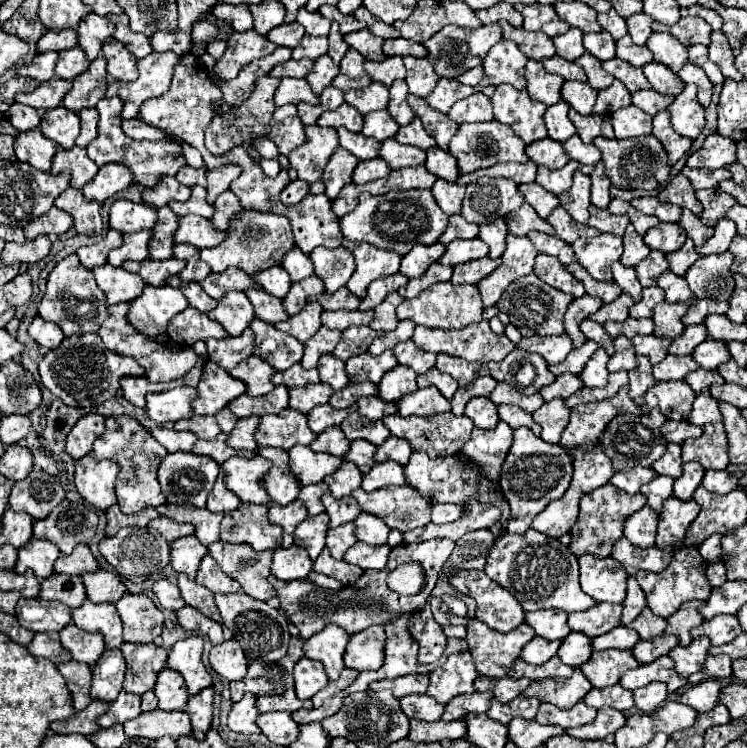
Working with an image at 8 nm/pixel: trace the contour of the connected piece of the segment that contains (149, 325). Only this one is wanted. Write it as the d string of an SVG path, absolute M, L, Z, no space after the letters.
M146 286L144 292L130 302L126 318L138 332L146 336L160 336L166 334L170 318L186 310L186 306L188 302L180 290L170 286Z

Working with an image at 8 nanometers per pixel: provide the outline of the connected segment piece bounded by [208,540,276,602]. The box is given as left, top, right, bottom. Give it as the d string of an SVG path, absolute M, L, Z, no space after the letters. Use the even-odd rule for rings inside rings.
M222 540L212 542L208 550L210 556L222 568L222 572L228 574L232 580L236 580L248 596L262 602L276 596L276 592L266 580L270 576L272 550L256 552L252 546L226 544Z

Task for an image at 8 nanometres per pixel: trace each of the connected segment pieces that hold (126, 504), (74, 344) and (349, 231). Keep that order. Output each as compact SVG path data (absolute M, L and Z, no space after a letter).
M130 416L106 418L106 430L100 438L96 438L92 452L96 458L108 458L120 466L120 472L116 476L116 496L118 506L124 514L136 514L146 506L160 506L166 502L166 496L162 494L156 478L156 470L162 458L166 456L166 450L134 418Z
M72 334L62 340L62 344L54 350L50 350L38 364L42 384L56 394L64 404L76 406L76 408L92 408L98 406L118 394L120 378L122 376L142 376L142 366L130 358L120 356L110 350L106 350L104 342L98 338L98 334Z
M402 190L382 196L362 192L358 206L340 218L340 230L344 238L352 242L368 242L376 248L390 250L400 256L404 256L416 244L436 244L440 234L446 230L446 224L448 216L436 206L430 190Z

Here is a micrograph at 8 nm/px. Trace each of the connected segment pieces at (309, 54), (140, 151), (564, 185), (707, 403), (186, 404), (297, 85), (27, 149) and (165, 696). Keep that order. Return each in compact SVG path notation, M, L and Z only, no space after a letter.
M304 34L302 42L292 50L292 58L296 58L296 60L300 60L300 58L316 60L316 58L324 56L326 52L328 52L328 38L318 38L318 36Z
M102 98L96 104L96 110L100 114L98 120L98 136L88 144L88 156L98 164L104 166L108 162L116 162L116 164L124 164L132 176L134 182L138 182L140 186L154 186L158 182L160 176L168 174L174 176L184 164L186 160L182 158L182 150L176 142L170 140L162 140L162 142L150 142L150 140L132 140L128 138L122 128L120 128L120 112L122 112L124 102L120 98Z
M570 160L566 166L562 166L558 170L550 170L546 166L544 168L538 166L536 182L544 190L548 190L548 192L552 192L552 194L558 196L558 194L570 190L570 186L572 186L572 174L576 172L576 168L578 168L578 162L574 162L574 160Z
M702 390L702 392L696 396L688 420L690 420L694 426L704 426L704 424L720 422L720 420L722 420L722 414L720 414L720 410L718 410L718 402L710 396L708 390Z
M178 386L168 392L160 392L160 394L148 394L146 396L146 414L156 424L190 418L194 414L192 406L190 406L194 394L196 394L196 390L188 388L188 386Z
M282 78L280 86L274 94L276 106L284 106L284 104L300 104L300 102L308 102L308 104L318 104L318 96L310 90L308 82L304 78Z
M38 128L20 132L14 142L16 158L36 166L38 170L50 170L52 156L58 152L58 144L48 140Z
M162 668L156 680L154 694L158 698L160 710L184 710L188 702L188 692L182 674L170 668Z

